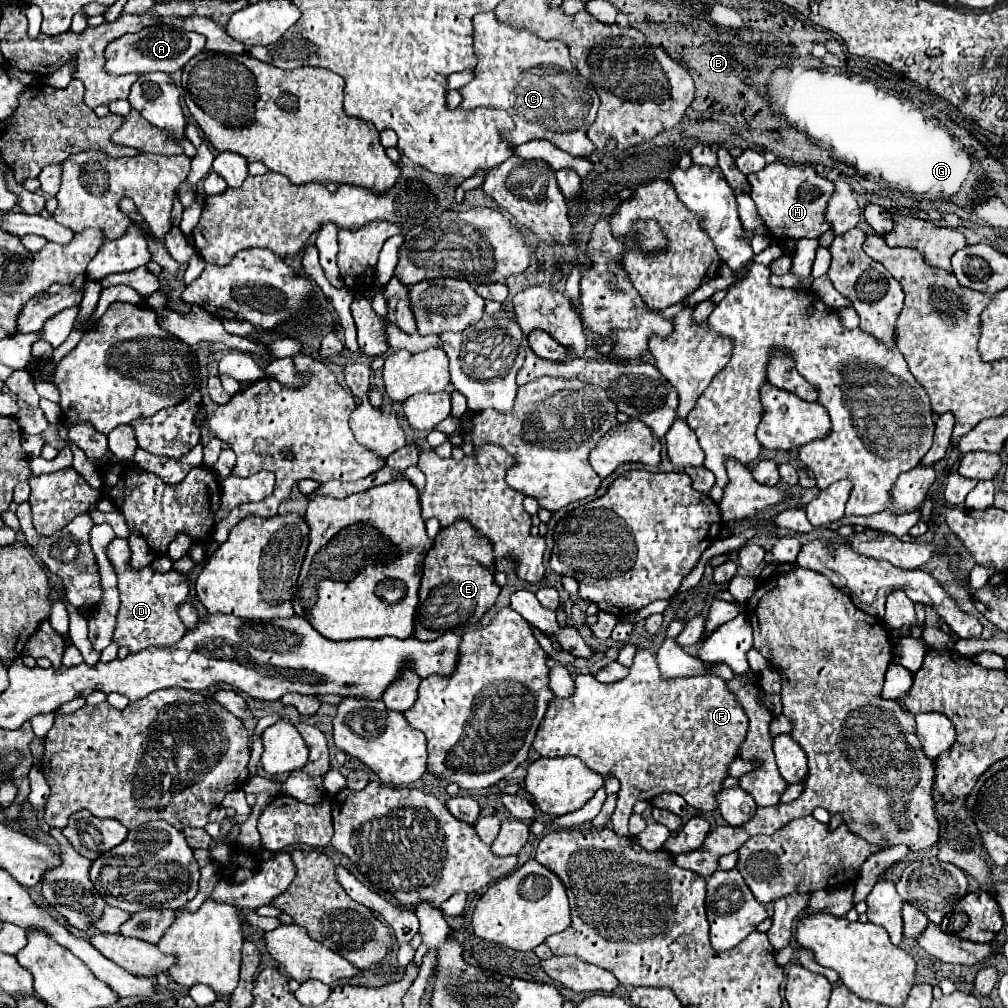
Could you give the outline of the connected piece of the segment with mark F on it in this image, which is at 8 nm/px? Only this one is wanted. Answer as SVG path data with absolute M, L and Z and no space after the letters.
M638 650L632 672L624 680L602 684L592 674L586 674L578 676L574 684L576 690L570 698L554 698L550 702L532 748L544 758L578 756L590 770L604 778L616 776L622 782L618 794L618 820L612 820L616 834L630 836L628 818L638 800L652 800L664 792L680 794L688 806L702 812L718 808L716 796L724 790L722 780L728 776L728 764L738 758L748 732L748 716L730 692L726 680L712 672L664 680L656 656L650 650Z

